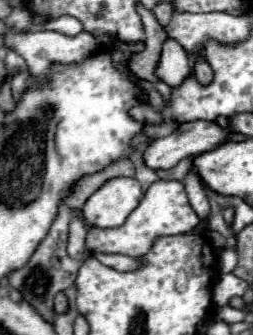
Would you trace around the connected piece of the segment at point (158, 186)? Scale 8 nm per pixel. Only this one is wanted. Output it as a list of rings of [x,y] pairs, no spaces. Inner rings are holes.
[[[157,181],[147,189],[139,207],[127,217],[127,221],[121,227],[115,227],[115,229],[93,227],[87,233],[87,247],[89,251],[97,251],[97,253],[121,253],[129,257],[141,257],[151,249],[157,237],[187,233],[187,231],[193,231],[197,225],[199,225],[199,217],[189,205],[183,183],[181,181]]]

